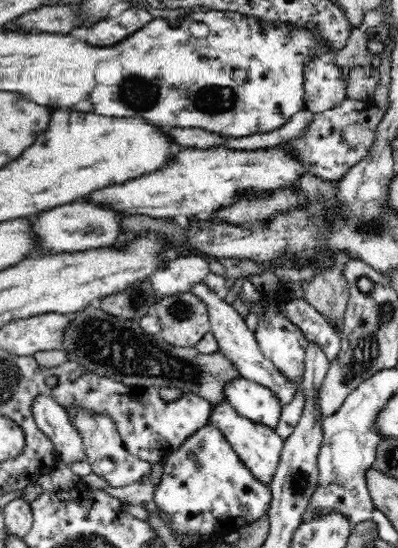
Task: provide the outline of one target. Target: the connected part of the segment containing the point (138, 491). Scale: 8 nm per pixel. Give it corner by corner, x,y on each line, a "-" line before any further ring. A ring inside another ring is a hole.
160,462
152,463
152,472
144,476
142,482
130,486
115,487
108,486
103,489
110,496
120,499
125,504
148,504
154,502
154,492
156,484
163,476
163,464

